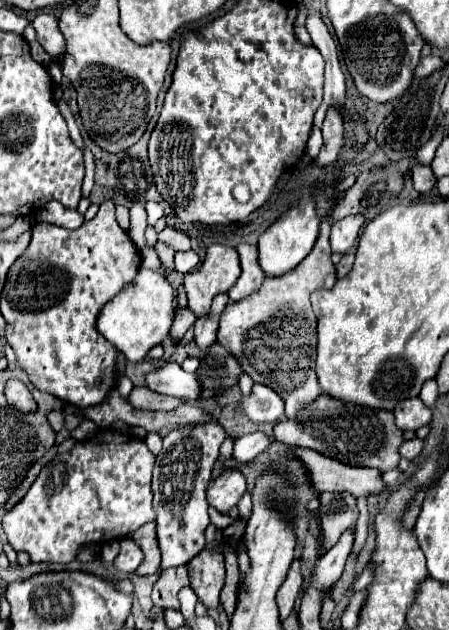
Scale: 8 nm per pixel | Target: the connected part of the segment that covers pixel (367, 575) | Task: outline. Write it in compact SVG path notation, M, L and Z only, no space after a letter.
M367 565L362 572L362 575L355 581L353 588L355 591L361 591L373 581L373 566Z

